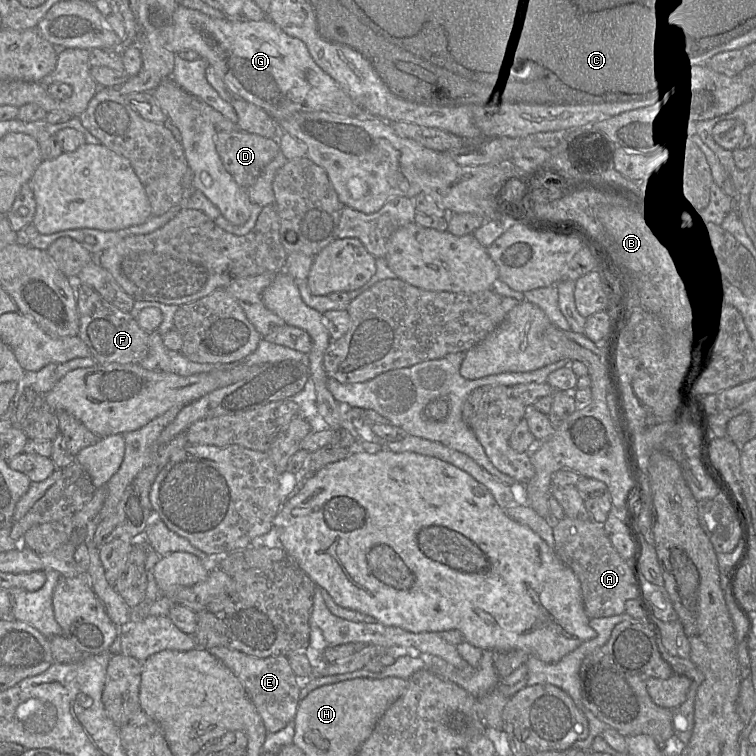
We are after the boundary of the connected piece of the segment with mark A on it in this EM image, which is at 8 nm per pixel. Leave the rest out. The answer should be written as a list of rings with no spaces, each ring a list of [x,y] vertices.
[[[565,517],[553,522],[554,550],[578,577],[586,615],[604,618],[625,613],[627,600],[638,600],[638,586],[631,565],[617,552],[603,524]]]

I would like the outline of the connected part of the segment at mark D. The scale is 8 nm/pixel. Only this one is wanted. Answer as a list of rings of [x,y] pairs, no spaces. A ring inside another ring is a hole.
[[[240,130],[217,131],[215,144],[225,169],[244,188],[253,185],[267,165],[280,153],[276,138]]]

